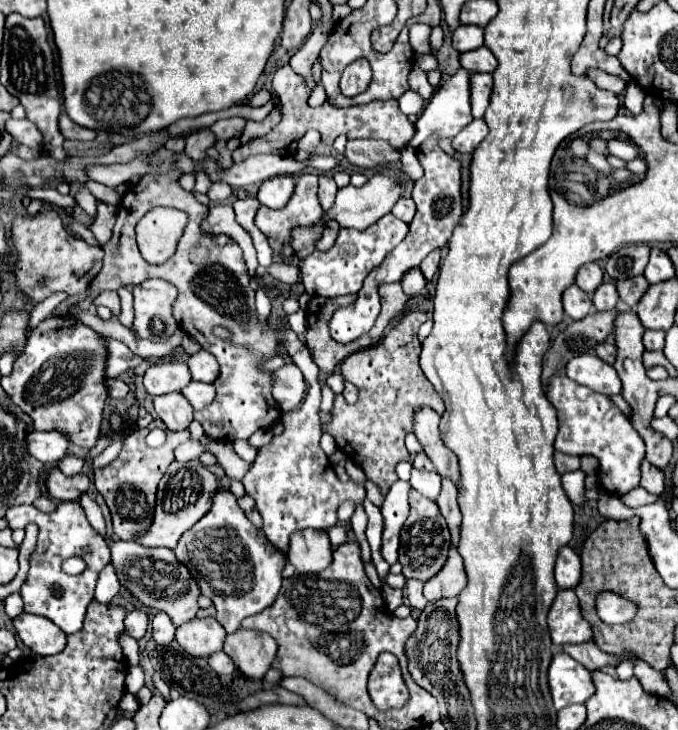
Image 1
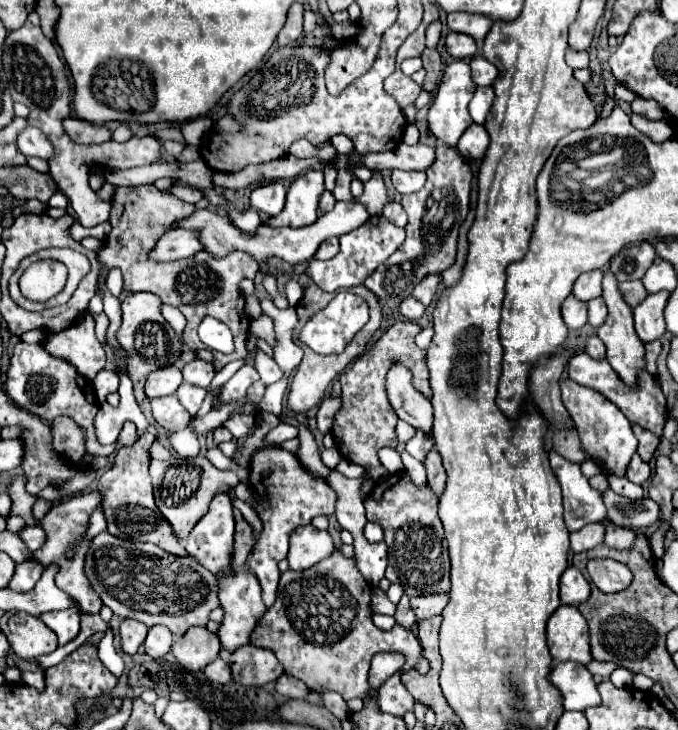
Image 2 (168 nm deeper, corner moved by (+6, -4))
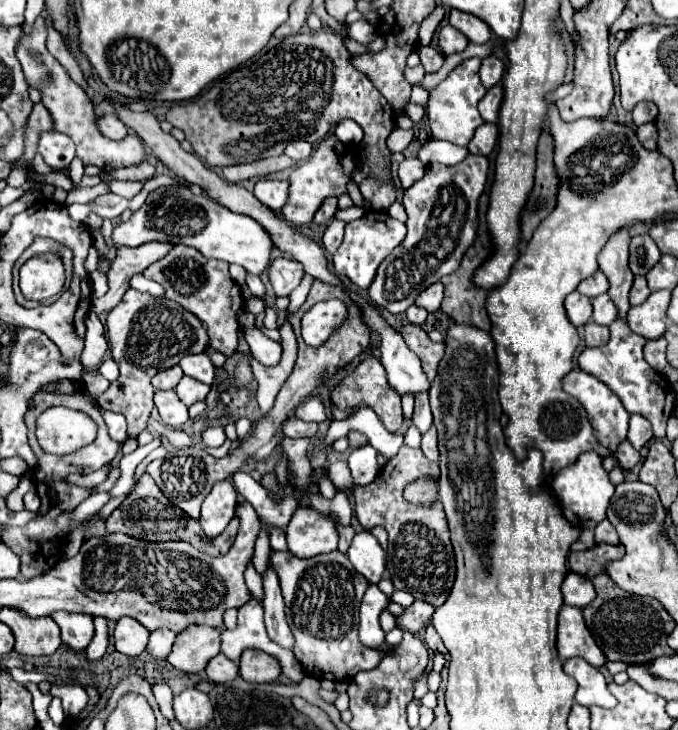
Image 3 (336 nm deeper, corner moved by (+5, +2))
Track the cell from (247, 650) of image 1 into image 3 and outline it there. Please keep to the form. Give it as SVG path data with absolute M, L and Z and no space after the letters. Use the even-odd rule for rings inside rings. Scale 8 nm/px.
M247 649L239 659L239 675L249 683L267 683L281 675L281 665L269 653Z

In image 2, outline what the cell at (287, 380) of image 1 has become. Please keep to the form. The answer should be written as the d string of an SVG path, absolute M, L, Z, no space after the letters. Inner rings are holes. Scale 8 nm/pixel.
M258 351L258 355L256 355L256 369L266 387L272 383L278 383L284 377L284 371L278 367L278 363L272 357L264 355L262 351Z

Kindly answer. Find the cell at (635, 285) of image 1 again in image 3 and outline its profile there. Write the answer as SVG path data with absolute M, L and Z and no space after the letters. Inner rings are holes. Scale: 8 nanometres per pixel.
M635 277L635 281L633 281L633 287L631 287L631 293L629 293L629 303L631 305L641 305L647 297L649 297L649 287L647 287L647 281L645 281L645 277Z

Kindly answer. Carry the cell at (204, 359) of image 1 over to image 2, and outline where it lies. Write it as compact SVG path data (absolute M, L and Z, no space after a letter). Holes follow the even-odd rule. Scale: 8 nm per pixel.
M194 359L190 363L186 363L182 367L182 375L184 375L184 381L186 383L192 383L196 387L210 387L216 371L212 367L212 363L206 363L206 361L200 361L200 359Z

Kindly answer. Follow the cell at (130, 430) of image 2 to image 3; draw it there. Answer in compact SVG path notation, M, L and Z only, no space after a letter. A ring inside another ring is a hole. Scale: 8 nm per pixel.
M127 289L119 305L107 315L107 339L121 375L109 385L109 389L97 399L97 403L101 409L123 413L129 425L129 435L137 437L147 427L149 415L155 407L155 387L151 385L151 379L155 377L155 373L177 365L185 355L203 353L209 347L207 329L193 313L187 313L187 309L175 305L175 301Z

